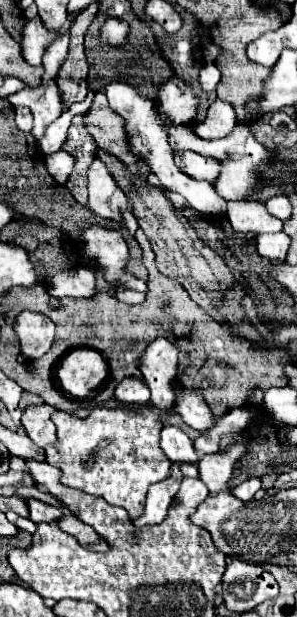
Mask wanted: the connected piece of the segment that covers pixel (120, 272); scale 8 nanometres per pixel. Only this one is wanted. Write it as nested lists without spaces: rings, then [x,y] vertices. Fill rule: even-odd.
[[[90,226],[84,232],[84,240],[86,240],[86,246],[84,246],[86,254],[106,268],[104,278],[108,282],[120,284],[122,288],[142,290],[144,294],[148,292],[146,282],[136,280],[132,274],[124,272],[124,266],[128,260],[128,244],[116,230]]]

